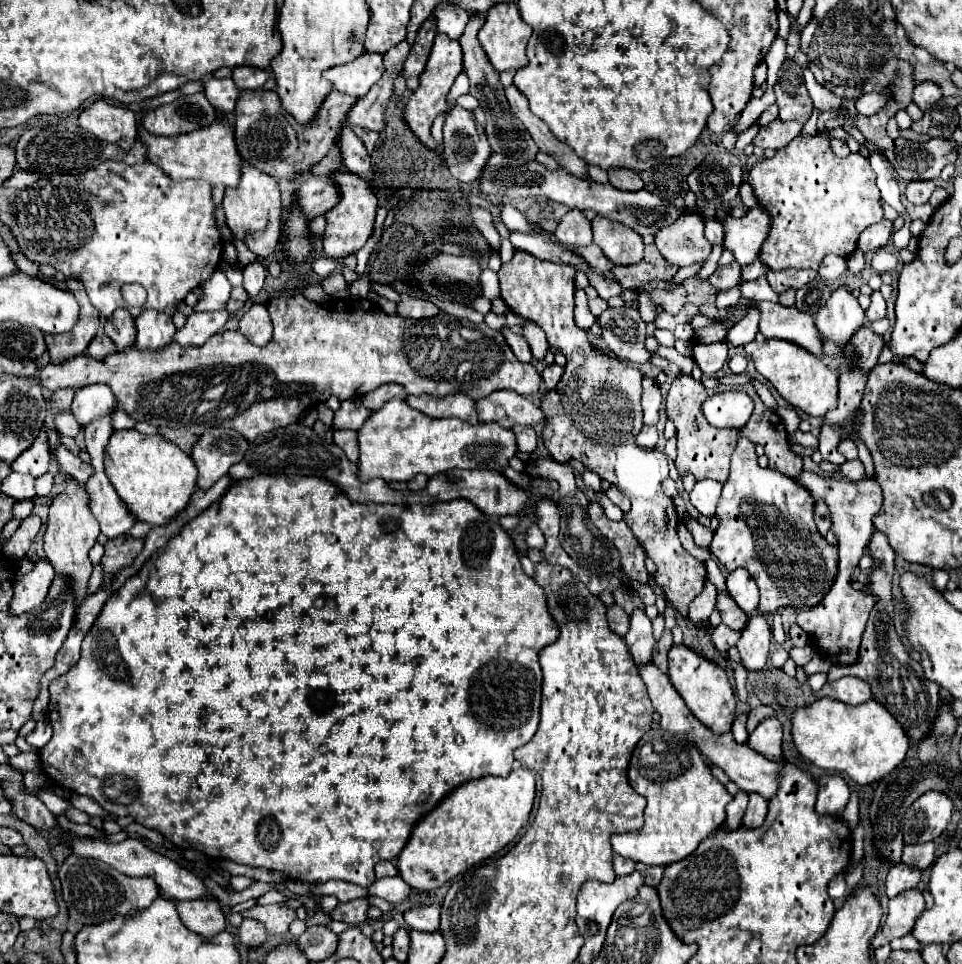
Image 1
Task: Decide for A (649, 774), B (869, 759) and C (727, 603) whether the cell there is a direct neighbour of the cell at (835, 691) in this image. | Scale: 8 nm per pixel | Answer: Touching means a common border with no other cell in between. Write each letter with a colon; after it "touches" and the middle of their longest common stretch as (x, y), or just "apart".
A: apart
B: touches (845, 702)
C: apart

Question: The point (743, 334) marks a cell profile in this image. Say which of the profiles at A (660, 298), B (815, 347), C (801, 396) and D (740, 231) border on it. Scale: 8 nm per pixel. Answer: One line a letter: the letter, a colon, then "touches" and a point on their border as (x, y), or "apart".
A: apart
B: touches (760, 315)
C: touches (752, 339)
D: apart

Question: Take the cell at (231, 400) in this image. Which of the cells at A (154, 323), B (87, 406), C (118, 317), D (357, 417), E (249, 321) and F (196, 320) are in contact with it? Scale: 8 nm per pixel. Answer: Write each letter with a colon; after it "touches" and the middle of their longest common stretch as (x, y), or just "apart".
A: touches (151, 350)
B: touches (106, 386)
C: touches (125, 350)
D: touches (349, 398)
E: touches (272, 330)
F: touches (196, 345)

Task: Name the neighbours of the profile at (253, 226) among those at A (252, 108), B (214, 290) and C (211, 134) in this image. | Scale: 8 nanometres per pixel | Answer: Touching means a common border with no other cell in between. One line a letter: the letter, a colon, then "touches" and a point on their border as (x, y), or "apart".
A: touches (260, 170)
B: apart
C: touches (240, 178)

